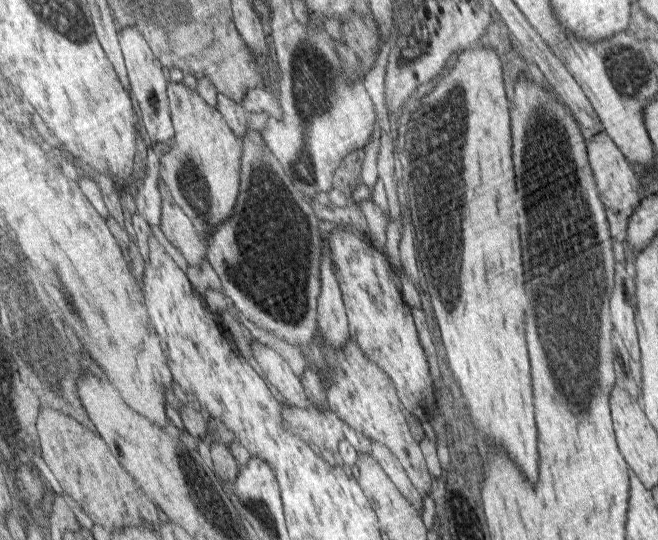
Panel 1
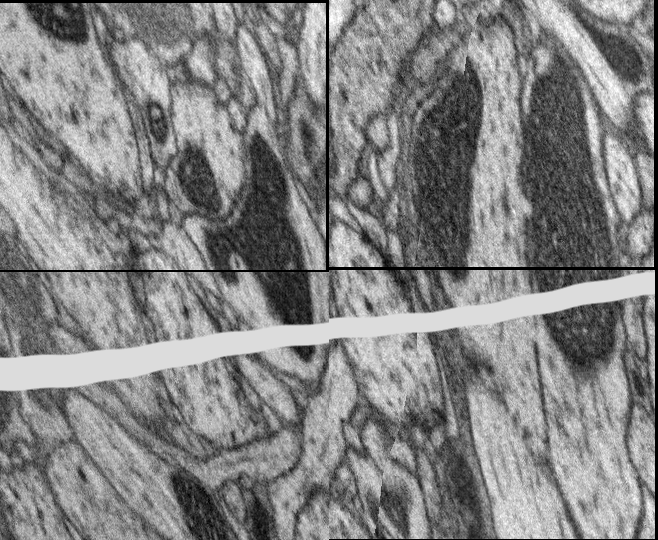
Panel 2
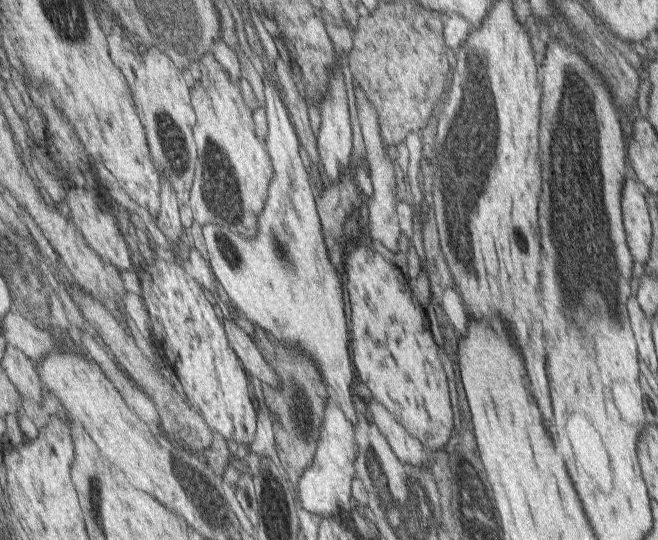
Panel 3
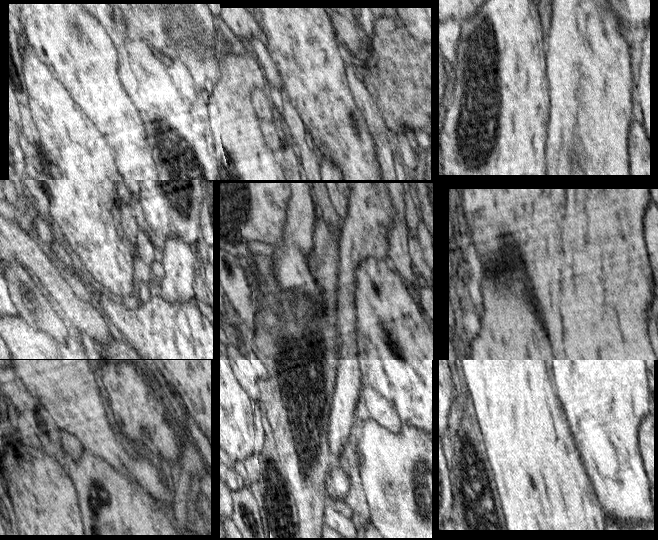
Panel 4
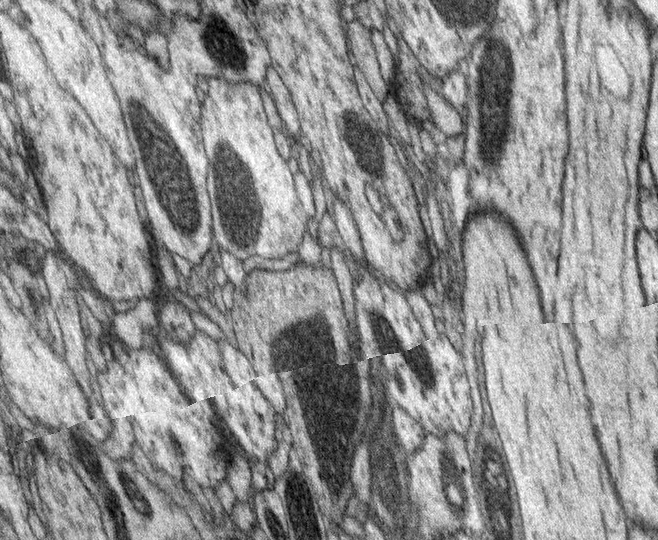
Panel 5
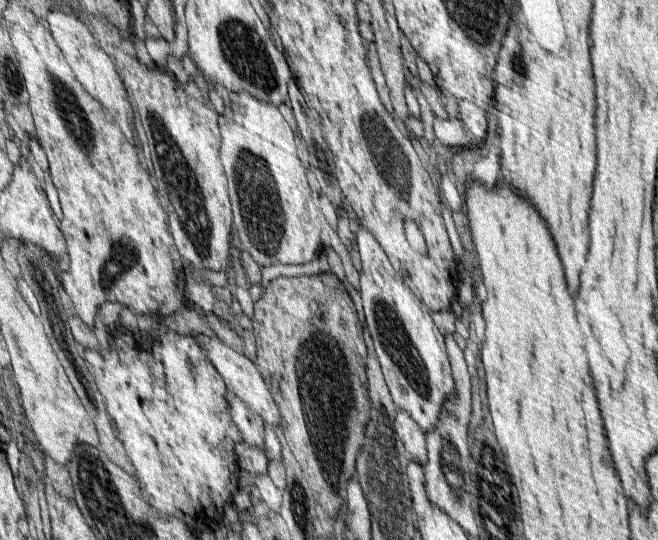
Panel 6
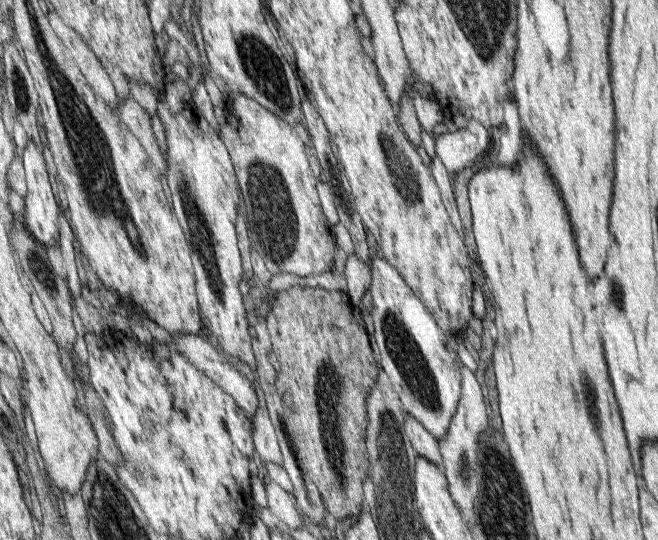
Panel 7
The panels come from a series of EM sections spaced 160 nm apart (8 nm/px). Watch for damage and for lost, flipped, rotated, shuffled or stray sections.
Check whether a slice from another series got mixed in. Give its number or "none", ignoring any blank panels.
none

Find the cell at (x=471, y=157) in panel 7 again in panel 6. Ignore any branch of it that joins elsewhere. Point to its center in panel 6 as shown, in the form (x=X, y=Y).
(x=469, y=132)

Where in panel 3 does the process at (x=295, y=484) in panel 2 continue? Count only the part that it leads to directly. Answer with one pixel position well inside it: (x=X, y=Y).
(x=325, y=490)

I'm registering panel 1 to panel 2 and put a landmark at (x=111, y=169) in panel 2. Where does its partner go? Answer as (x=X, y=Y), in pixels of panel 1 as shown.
(x=118, y=168)

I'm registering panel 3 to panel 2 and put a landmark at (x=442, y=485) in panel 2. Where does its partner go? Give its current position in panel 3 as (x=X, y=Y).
(x=443, y=494)

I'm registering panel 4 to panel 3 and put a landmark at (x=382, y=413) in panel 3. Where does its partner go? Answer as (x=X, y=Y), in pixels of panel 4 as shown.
(x=375, y=401)

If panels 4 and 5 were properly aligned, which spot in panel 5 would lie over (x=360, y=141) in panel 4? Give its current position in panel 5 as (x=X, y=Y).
(x=359, y=145)

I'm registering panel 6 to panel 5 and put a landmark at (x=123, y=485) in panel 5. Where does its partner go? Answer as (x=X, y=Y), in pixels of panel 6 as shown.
(x=113, y=487)

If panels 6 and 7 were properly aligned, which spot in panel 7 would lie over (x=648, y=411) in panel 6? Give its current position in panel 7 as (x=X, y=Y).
(x=648, y=411)

